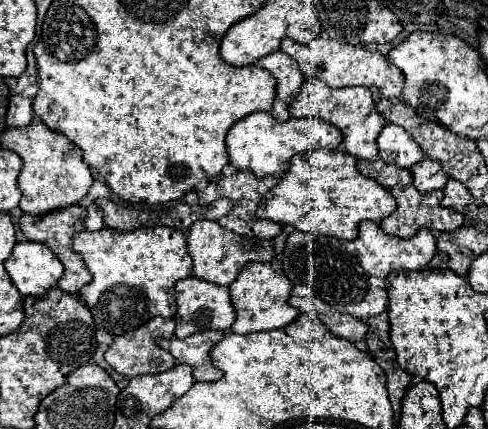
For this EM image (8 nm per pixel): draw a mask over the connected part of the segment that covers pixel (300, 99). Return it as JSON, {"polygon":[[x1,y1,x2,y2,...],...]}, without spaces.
{"polygon":[[306,79,302,83,298,97,290,103,290,117,316,117,316,119,322,119,326,123,332,123,342,131,344,147,346,147,348,155,352,155,356,159,364,159,364,161,376,161,378,159,376,137,380,135,386,121,374,109,372,93,366,87,332,89,318,79]]}

